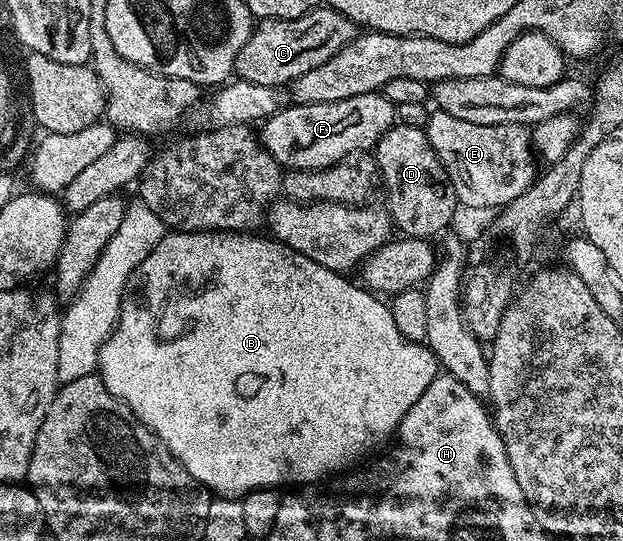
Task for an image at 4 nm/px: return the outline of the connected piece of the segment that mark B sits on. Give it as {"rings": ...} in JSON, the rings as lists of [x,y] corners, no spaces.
{"rings":[[[228,230],[176,231],[166,233],[165,238],[159,240],[157,247],[133,269],[133,275],[129,277],[129,281],[125,287],[125,293],[121,296],[121,311],[119,312],[117,326],[113,329],[113,333],[110,334],[107,341],[101,346],[101,351],[97,357],[97,370],[101,375],[103,384],[107,384],[107,392],[111,392],[111,396],[115,396],[123,404],[127,404],[127,408],[131,408],[133,417],[138,418],[181,461],[183,468],[187,468],[187,472],[191,472],[191,476],[195,480],[199,480],[205,485],[206,490],[219,498],[235,498],[240,500],[246,494],[250,494],[252,490],[282,488],[281,486],[287,485],[288,482],[291,484],[290,487],[297,488],[302,484],[317,484],[322,480],[328,479],[330,476],[340,475],[346,468],[360,463],[362,461],[360,458],[364,454],[370,453],[369,455],[372,455],[374,453],[372,450],[380,442],[386,441],[385,443],[388,443],[396,435],[397,425],[401,423],[403,416],[407,416],[411,404],[415,404],[415,400],[419,400],[419,396],[423,396],[423,392],[427,392],[427,384],[431,384],[431,380],[435,380],[439,373],[439,363],[436,356],[430,352],[428,345],[406,340],[399,332],[399,328],[395,328],[395,320],[391,320],[391,312],[388,305],[378,295],[374,294],[372,290],[366,290],[364,286],[358,284],[356,281],[353,281],[354,283],[348,282],[350,279],[346,275],[336,274],[331,268],[323,268],[323,264],[315,264],[315,260],[311,260],[311,256],[303,256],[303,252],[295,252],[295,248],[291,248],[283,242],[278,242],[272,236],[260,238],[259,234],[257,232],[230,232]]]}

